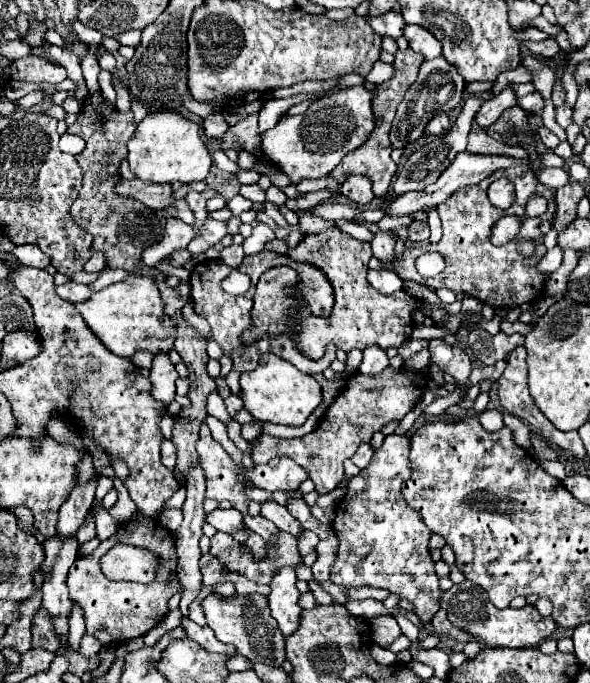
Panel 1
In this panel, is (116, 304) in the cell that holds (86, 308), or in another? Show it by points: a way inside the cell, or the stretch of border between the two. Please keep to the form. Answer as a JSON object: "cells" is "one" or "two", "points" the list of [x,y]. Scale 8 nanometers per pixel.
{"cells":"one","points":[[100,312]]}

